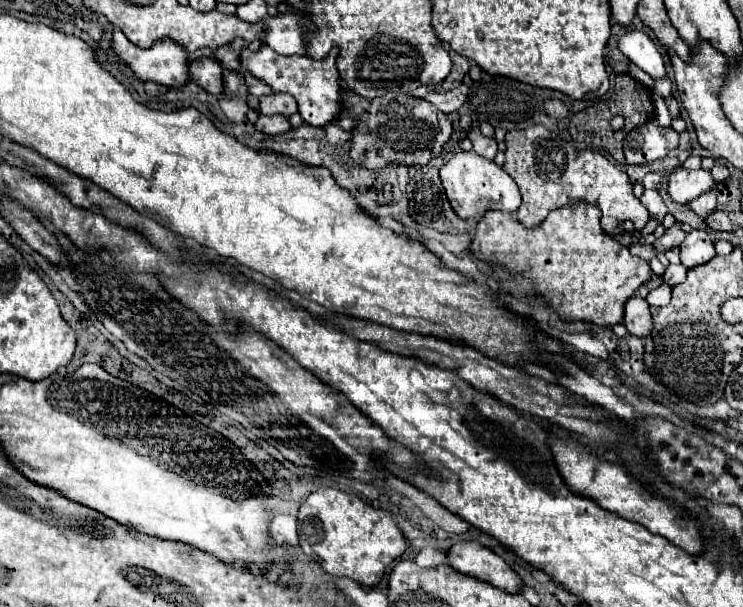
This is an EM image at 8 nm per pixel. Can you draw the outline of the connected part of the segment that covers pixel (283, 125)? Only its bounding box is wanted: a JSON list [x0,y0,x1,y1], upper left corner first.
[254,114,290,136]

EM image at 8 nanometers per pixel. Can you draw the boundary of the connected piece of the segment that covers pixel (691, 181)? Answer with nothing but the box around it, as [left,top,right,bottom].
[668,168,716,204]

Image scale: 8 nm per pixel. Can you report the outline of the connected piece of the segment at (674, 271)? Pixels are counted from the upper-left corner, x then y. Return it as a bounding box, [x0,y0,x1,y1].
[662,264,688,286]

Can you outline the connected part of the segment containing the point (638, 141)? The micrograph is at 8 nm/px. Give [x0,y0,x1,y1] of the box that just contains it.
[624,120,678,164]

